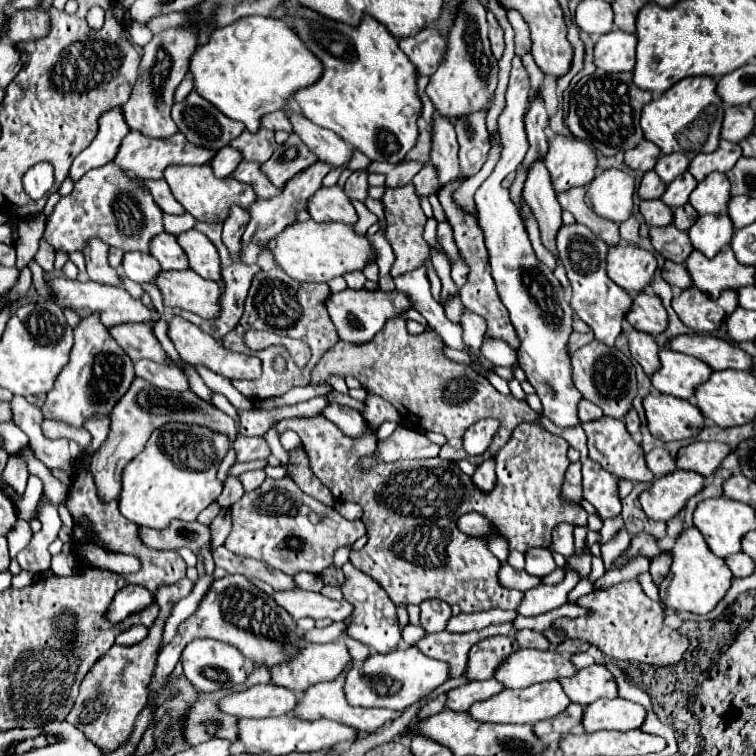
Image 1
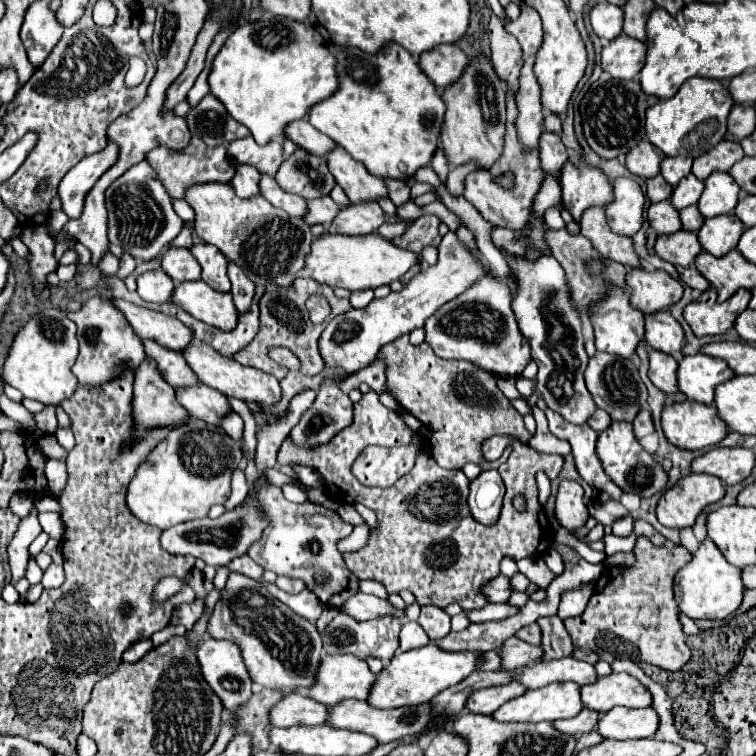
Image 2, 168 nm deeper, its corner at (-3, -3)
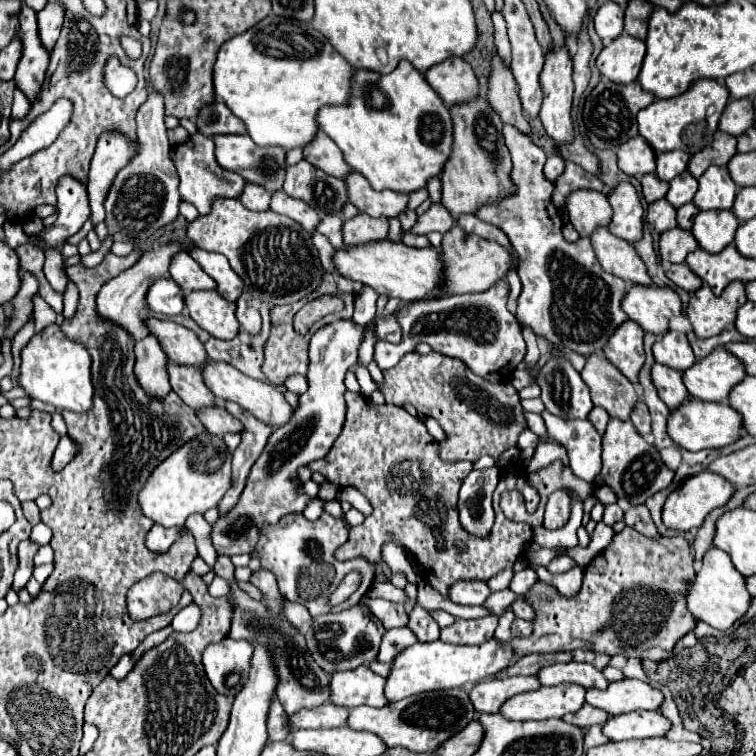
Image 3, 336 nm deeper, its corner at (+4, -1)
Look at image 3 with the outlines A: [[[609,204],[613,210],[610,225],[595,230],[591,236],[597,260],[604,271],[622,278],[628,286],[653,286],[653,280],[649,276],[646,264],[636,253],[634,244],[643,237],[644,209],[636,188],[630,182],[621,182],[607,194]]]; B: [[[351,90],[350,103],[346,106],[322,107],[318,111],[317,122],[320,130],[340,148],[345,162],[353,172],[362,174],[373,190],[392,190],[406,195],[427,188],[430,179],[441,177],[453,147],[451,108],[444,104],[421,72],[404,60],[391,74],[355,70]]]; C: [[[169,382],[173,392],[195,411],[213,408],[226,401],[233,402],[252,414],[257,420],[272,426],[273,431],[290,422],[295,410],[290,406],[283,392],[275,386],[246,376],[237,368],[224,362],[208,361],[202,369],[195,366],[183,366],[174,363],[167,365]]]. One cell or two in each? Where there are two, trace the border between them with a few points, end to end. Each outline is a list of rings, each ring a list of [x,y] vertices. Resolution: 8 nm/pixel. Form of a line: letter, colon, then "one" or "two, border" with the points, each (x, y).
A: two, border (607, 227), (612, 233), (633, 245)
B: one
C: two, border (202, 369), (201, 374), (204, 383), (218, 403)

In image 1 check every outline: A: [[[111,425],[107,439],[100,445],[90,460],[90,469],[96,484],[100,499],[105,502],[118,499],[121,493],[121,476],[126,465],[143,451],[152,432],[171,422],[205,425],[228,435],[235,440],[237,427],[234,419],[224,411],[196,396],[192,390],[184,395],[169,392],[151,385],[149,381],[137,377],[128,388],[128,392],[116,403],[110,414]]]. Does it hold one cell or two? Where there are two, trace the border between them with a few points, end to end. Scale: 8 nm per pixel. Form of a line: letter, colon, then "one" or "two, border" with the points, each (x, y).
A: one

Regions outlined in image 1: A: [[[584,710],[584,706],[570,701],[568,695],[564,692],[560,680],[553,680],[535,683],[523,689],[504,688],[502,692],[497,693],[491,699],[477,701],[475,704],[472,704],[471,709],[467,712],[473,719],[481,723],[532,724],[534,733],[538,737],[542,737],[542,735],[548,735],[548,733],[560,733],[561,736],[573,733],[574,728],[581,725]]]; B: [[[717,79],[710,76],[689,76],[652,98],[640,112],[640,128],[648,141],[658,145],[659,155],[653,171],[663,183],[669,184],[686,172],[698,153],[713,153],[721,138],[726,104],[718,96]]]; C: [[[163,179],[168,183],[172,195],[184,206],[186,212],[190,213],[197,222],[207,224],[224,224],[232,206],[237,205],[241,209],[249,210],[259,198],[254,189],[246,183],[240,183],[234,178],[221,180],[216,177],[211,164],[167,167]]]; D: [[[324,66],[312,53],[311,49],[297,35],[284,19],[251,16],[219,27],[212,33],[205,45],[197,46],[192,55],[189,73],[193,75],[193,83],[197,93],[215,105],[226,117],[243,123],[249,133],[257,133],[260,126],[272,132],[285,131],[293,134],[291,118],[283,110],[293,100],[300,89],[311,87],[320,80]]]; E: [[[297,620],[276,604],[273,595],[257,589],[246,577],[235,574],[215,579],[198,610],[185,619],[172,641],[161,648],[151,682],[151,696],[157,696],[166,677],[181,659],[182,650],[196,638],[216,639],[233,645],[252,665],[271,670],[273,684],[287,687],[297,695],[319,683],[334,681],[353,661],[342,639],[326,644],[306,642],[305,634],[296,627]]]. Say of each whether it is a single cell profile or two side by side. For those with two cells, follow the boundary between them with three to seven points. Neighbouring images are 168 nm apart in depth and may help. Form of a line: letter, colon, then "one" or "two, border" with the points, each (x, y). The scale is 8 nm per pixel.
A: two, border (571, 702), (557, 715), (538, 720), (533, 725)
B: two, border (661, 154), (677, 151), (684, 154), (690, 160)
C: one
D: two, border (282, 110), (269, 112), (260, 122), (261, 125)
E: two, border (306, 642), (293, 659), (275, 665), (270, 669)

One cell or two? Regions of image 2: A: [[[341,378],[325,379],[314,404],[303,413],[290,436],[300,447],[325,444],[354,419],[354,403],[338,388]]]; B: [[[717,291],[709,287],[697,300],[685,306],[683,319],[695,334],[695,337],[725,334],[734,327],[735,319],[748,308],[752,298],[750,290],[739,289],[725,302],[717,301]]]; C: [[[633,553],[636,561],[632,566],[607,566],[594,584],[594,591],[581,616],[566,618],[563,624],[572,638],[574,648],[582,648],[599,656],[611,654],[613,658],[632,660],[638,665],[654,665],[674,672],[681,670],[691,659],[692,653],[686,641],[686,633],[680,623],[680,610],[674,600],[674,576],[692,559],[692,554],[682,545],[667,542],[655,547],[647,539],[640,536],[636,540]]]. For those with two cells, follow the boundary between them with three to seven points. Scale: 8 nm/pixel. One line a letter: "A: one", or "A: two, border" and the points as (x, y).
A: one
B: one
C: one

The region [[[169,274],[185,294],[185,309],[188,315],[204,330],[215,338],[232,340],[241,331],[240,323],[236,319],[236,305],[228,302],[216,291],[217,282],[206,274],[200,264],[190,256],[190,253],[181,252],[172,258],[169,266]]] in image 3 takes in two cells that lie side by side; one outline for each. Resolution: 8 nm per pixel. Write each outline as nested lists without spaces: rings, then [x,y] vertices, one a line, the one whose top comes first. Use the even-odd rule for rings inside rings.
[[[181,252],[172,258],[169,274],[185,295],[194,291],[215,290],[217,288],[217,282],[209,274],[206,274],[200,264],[187,252]]]
[[[216,289],[186,294],[185,309],[202,330],[215,338],[232,340],[241,331],[235,303],[228,302]]]

